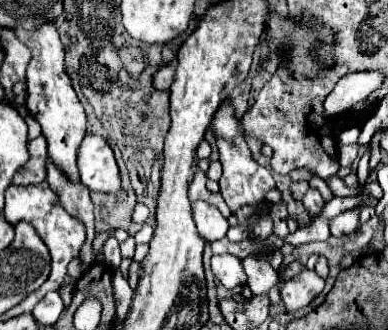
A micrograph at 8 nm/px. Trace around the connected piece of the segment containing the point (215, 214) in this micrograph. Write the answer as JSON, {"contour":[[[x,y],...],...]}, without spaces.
{"contour":[[[197,201],[193,205],[193,219],[195,219],[195,225],[197,225],[199,235],[205,241],[223,239],[225,233],[227,233],[227,229],[229,229],[229,223],[221,215],[221,211],[217,207],[205,203],[205,201]]]}

